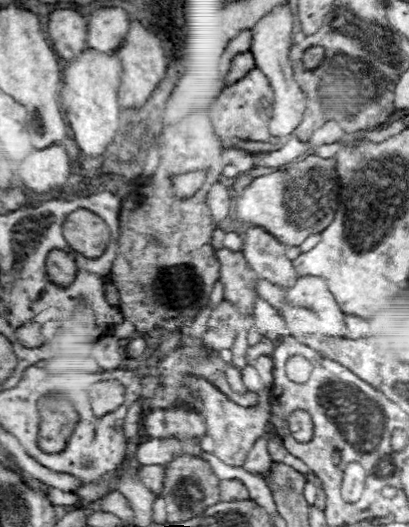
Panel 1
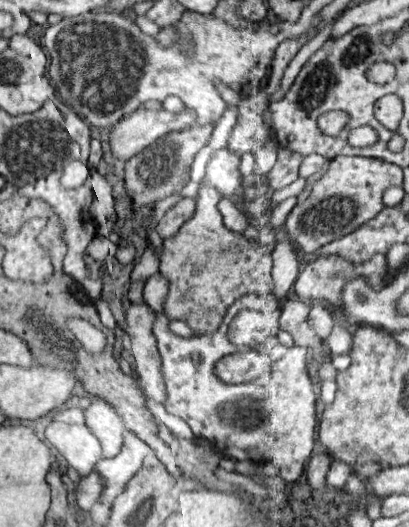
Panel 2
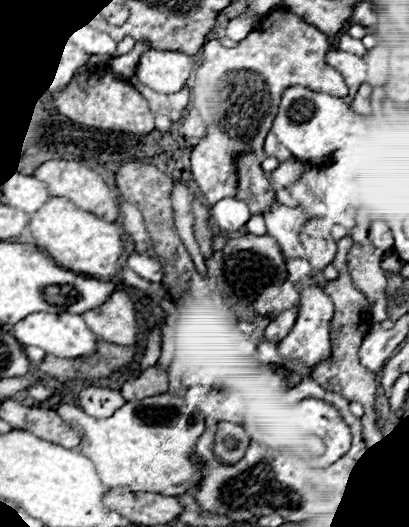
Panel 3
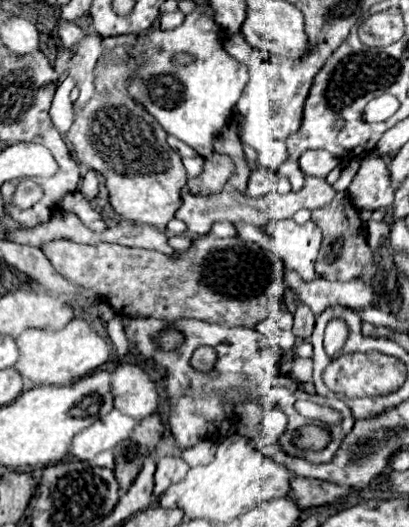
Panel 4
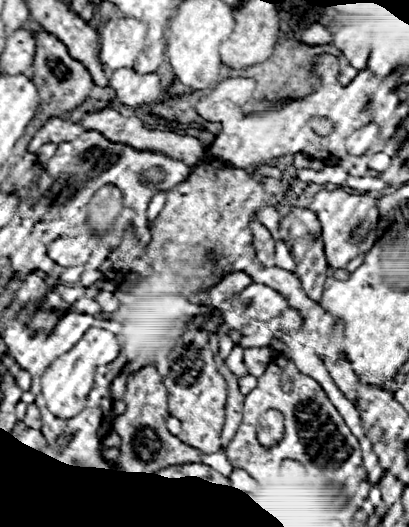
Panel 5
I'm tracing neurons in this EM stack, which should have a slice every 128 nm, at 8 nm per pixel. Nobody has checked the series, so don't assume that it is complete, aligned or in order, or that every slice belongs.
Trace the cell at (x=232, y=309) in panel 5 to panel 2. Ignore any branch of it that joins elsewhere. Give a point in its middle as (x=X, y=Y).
(x=225, y=173)

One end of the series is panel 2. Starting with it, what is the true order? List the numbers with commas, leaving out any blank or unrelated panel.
2, 5, 1, 4, 3

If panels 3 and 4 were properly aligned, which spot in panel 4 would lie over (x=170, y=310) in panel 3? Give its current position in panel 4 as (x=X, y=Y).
(x=190, y=341)

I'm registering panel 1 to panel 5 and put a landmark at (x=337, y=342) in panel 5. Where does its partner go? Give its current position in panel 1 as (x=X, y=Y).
(x=330, y=316)

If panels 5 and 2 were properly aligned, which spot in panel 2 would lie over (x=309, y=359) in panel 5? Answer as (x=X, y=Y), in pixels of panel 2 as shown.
(x=267, y=119)

